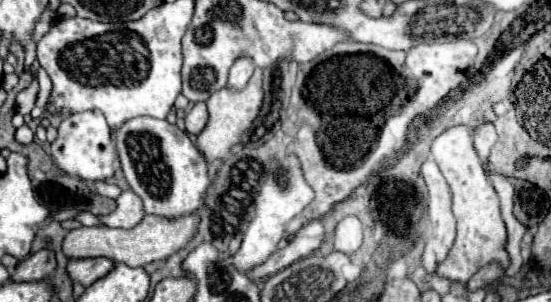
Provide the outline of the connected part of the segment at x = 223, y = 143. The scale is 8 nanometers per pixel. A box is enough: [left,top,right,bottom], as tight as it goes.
[197,68,263,192]

